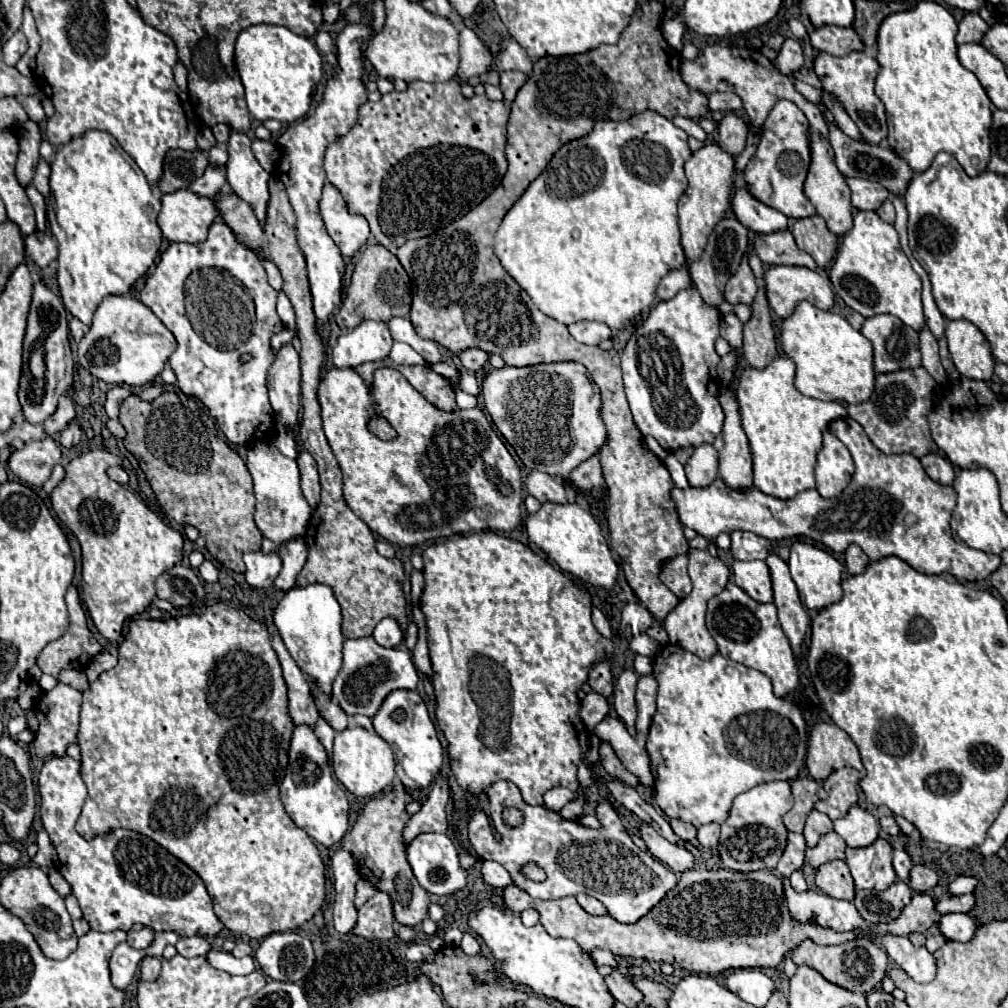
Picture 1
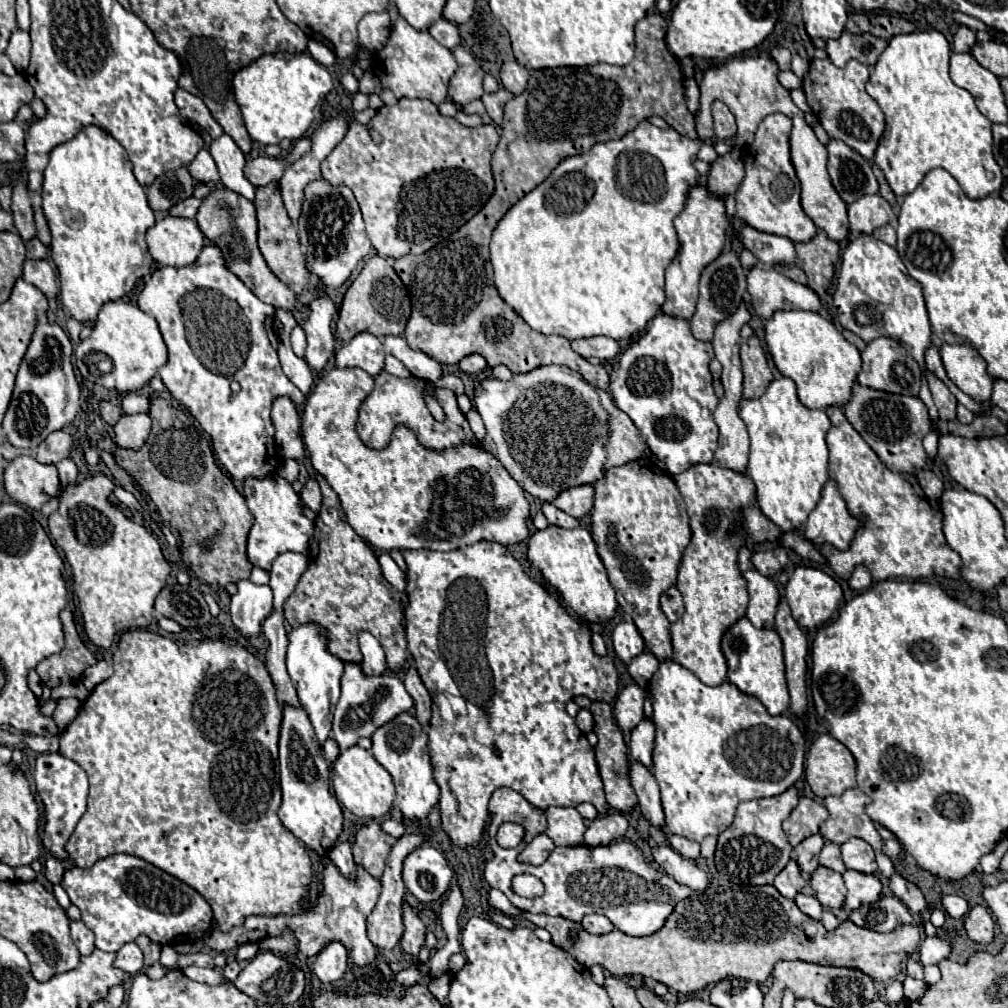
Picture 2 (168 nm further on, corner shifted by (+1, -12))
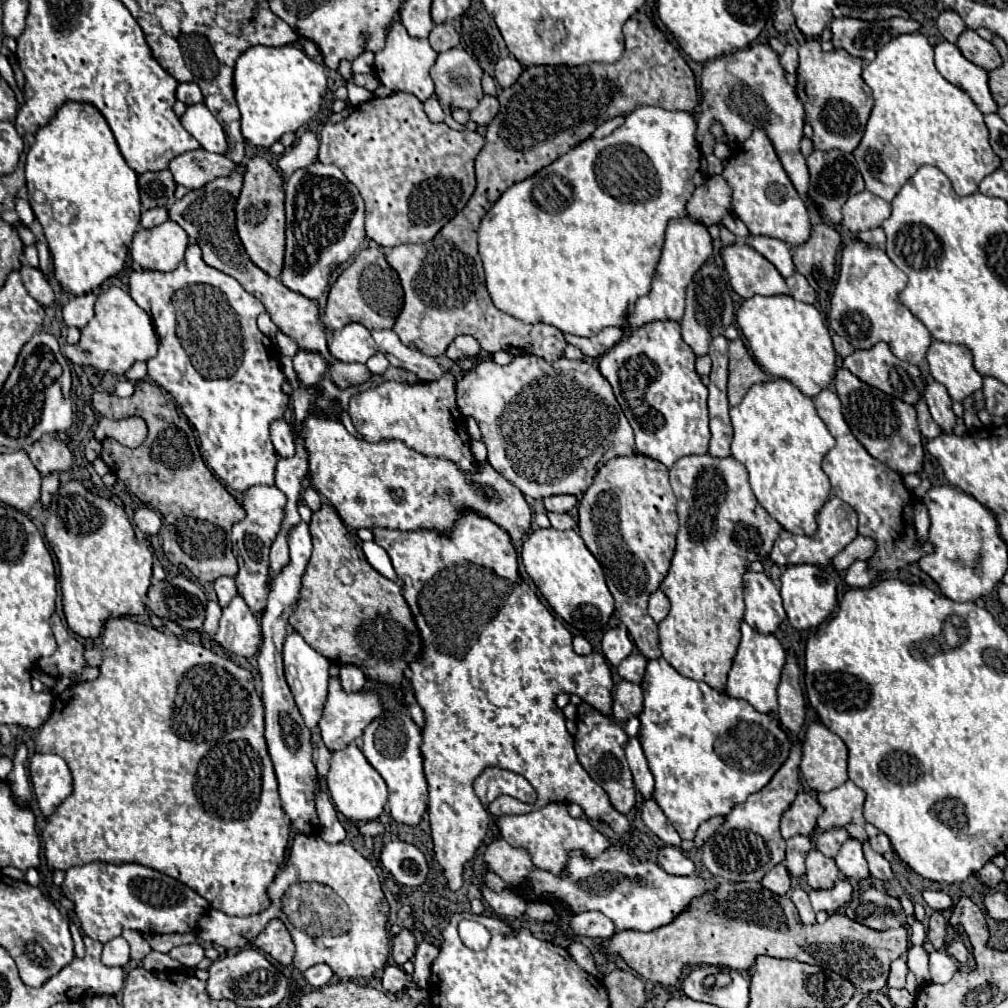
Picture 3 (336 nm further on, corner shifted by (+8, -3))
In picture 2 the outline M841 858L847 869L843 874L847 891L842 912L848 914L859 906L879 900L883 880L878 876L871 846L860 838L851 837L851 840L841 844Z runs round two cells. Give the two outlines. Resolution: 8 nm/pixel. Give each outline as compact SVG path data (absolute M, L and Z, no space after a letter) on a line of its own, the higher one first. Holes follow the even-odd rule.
M851 837L851 840L841 844L841 858L847 870L878 875L874 851L860 838Z
M847 870L843 874L843 879L847 891L842 912L846 914L858 909L859 906L876 902L881 897L883 880L878 875Z

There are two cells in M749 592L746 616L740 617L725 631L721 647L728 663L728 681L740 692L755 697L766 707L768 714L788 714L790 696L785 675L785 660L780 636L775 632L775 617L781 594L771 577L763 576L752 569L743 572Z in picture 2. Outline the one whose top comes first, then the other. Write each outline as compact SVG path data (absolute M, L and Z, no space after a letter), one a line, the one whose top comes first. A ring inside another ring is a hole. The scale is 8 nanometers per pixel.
M755 569L743 572L743 578L746 579L749 592L745 617L751 620L755 628L774 629L778 603L782 599L775 581Z
M740 617L725 631L721 647L728 663L728 681L740 692L755 697L766 707L768 714L788 714L790 696L785 675L785 660L780 636L774 629L755 628L751 620Z

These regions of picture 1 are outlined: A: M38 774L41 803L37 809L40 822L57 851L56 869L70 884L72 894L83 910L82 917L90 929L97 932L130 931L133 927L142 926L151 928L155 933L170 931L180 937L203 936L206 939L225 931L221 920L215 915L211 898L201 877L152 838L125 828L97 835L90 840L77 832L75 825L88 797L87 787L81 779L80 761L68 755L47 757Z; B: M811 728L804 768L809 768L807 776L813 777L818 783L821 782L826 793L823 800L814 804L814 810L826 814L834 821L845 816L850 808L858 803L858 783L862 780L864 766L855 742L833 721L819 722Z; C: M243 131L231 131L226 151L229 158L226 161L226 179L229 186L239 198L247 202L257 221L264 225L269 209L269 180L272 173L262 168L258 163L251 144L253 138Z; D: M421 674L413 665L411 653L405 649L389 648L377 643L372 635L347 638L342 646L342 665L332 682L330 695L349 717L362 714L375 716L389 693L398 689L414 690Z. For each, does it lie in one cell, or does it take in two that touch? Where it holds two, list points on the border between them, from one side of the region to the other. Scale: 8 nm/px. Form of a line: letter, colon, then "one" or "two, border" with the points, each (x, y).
A: one
B: two, border (862, 772), (854, 767), (839, 767), (821, 782)
C: one
D: one

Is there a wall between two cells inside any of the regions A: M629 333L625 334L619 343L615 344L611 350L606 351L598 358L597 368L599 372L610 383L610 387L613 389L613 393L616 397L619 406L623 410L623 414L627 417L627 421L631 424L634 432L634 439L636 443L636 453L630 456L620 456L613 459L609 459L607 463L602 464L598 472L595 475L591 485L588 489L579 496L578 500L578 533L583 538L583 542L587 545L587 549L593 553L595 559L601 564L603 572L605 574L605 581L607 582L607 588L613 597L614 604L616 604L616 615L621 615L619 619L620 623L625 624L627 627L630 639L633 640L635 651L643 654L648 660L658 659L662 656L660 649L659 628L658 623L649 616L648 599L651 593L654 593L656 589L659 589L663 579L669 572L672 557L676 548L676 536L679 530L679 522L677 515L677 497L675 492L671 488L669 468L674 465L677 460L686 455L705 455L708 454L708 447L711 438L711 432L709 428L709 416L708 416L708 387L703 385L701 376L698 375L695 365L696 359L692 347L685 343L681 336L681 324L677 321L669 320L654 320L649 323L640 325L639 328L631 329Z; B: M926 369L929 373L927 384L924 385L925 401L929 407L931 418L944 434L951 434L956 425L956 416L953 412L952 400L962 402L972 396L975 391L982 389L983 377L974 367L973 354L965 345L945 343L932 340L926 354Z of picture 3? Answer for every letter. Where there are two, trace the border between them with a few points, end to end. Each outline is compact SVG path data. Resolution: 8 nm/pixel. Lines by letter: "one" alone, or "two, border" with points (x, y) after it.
A: two, border (636, 452), (654, 458), (668, 468)
B: two, border (929, 377), (931, 376), (940, 382), (952, 399)

